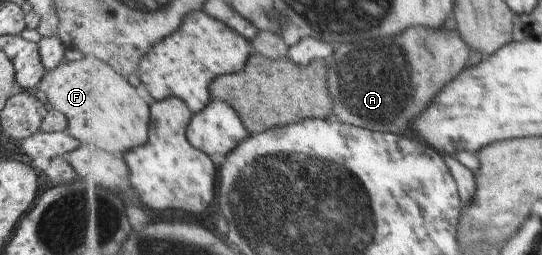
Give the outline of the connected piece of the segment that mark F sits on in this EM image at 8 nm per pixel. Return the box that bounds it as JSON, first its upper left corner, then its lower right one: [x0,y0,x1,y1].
[34,55,149,152]

